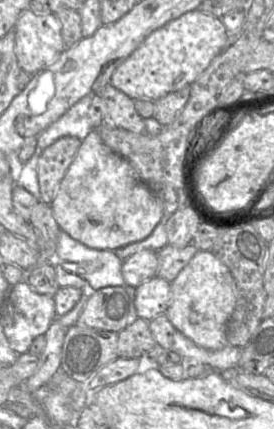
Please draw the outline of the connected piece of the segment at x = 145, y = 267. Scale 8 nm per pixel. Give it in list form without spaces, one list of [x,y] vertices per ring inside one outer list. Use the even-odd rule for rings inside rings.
[[[142,250],[123,261],[122,276],[125,284],[138,287],[157,276],[158,259],[155,251]]]

